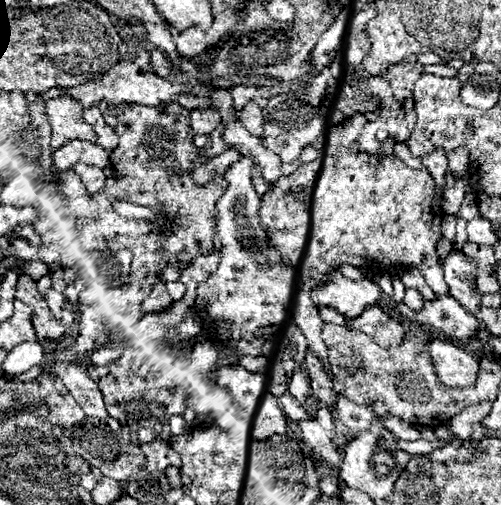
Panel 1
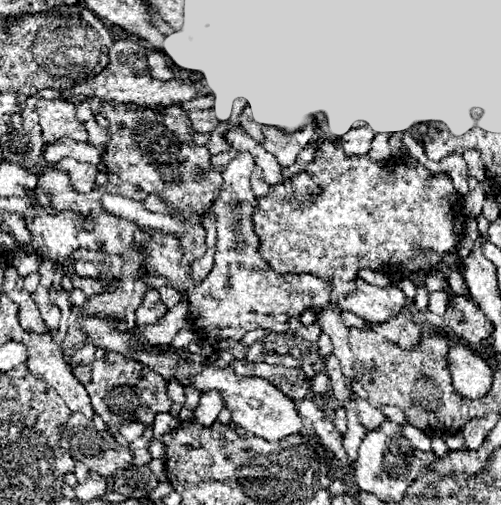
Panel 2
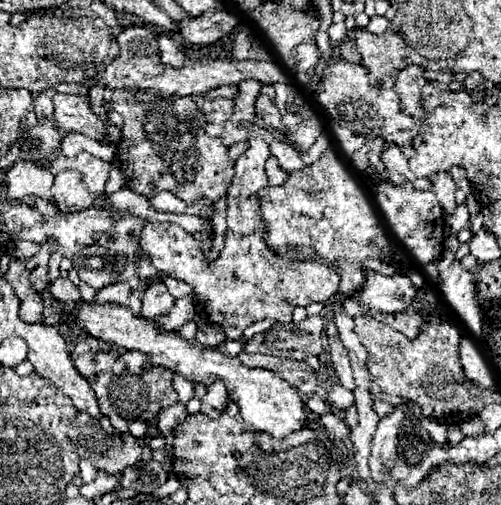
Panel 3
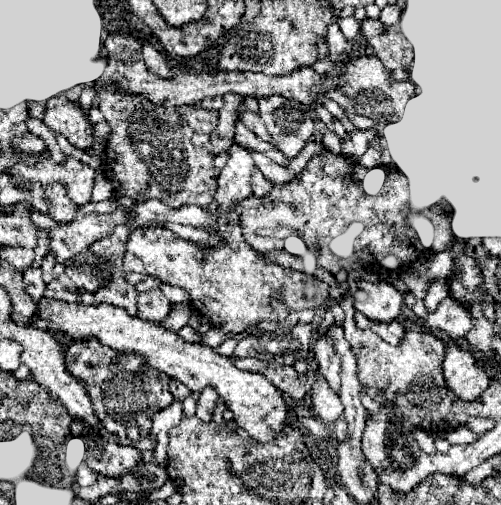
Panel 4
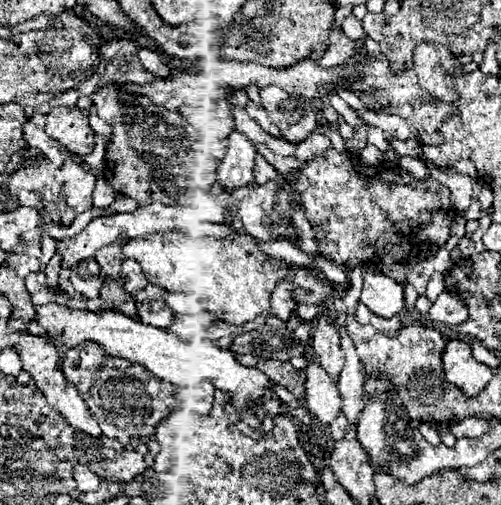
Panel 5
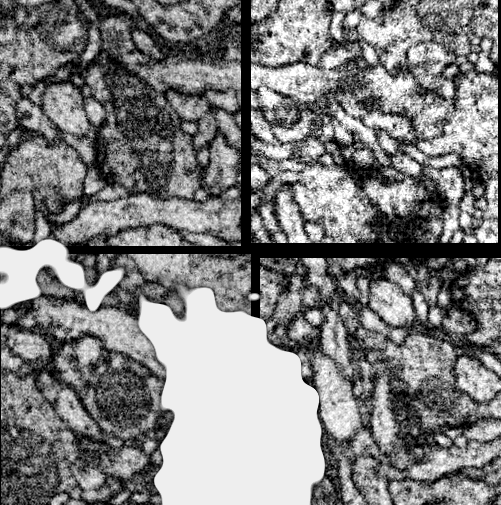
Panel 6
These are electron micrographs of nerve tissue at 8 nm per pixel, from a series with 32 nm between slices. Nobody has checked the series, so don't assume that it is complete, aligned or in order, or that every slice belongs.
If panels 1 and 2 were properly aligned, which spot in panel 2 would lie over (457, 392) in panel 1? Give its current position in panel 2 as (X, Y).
(470, 400)

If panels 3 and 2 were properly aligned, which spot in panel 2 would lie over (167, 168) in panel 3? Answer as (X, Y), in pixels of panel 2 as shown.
(153, 170)

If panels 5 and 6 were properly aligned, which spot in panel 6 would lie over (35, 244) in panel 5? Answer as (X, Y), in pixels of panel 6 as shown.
(29, 228)

